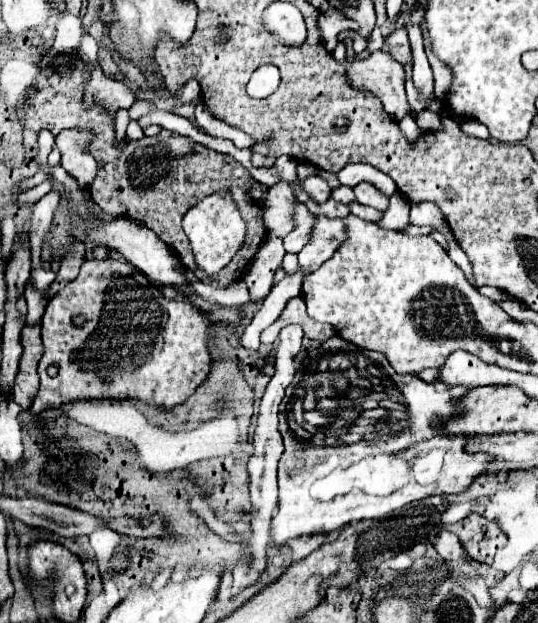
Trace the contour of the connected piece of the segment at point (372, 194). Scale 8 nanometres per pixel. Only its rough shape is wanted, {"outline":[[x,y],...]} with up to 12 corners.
{"outline":[[370,183],[356,185],[358,203],[386,209],[384,197]]}

